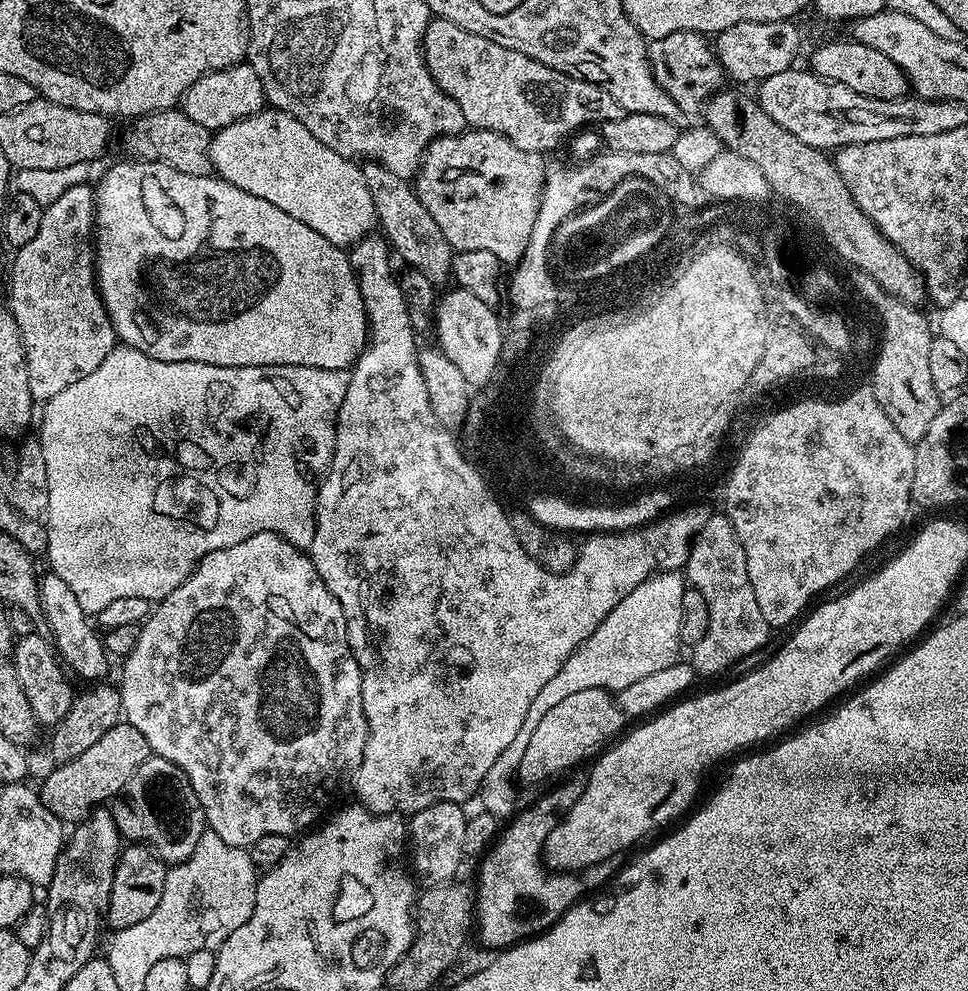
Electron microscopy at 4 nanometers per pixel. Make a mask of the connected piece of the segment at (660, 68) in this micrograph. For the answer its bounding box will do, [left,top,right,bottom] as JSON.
[648,32,726,118]

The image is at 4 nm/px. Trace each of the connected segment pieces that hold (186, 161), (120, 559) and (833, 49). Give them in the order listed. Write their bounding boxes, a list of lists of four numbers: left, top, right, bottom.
[[124,107,213,175],[38,346,349,614],[810,38,910,102]]

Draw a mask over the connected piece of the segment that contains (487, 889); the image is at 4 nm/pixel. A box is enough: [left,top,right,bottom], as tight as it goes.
[474,780,609,950]

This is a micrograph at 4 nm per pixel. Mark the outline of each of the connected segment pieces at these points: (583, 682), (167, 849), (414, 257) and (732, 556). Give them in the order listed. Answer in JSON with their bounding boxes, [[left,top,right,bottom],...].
[[478,570,686,818],[110,754,206,866],[363,162,454,285],[686,515,770,676]]

